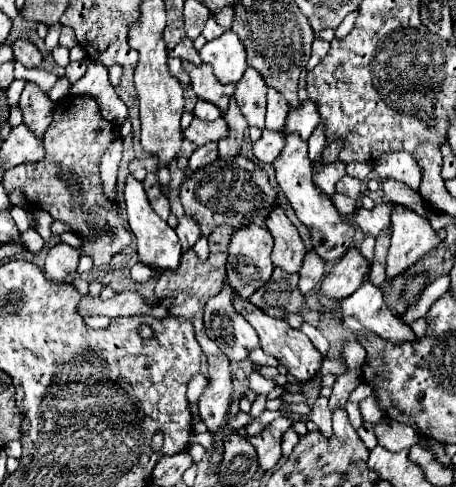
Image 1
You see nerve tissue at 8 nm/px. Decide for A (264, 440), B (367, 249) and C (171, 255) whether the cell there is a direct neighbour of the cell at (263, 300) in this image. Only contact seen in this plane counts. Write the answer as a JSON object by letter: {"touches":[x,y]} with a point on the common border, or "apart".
{"A":"apart","B":"apart","C":"apart"}

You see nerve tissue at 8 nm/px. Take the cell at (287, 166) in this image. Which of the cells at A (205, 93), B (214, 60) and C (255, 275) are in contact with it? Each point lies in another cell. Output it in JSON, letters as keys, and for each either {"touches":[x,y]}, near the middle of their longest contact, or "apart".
{"A":"apart","B":"apart","C":"apart"}

